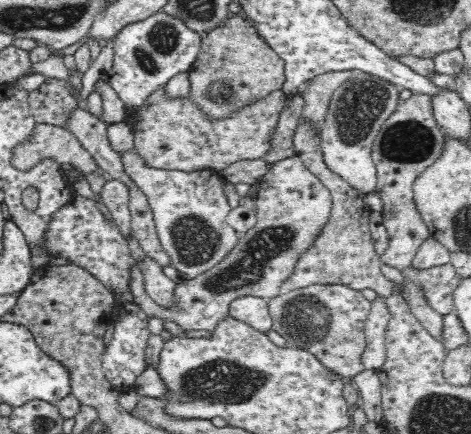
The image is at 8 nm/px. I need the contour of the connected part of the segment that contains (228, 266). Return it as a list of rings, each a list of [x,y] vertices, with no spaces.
[[[296,155],[286,159],[280,159],[271,165],[271,169],[256,182],[258,191],[251,202],[257,215],[256,225],[248,231],[241,233],[236,246],[220,259],[220,263],[210,267],[208,271],[192,277],[192,279],[181,280],[174,287],[174,303],[168,307],[158,305],[144,290],[141,283],[139,271],[136,266],[131,269],[131,282],[129,283],[131,292],[134,294],[134,302],[138,304],[148,319],[160,318],[164,323],[174,321],[183,331],[212,331],[218,321],[222,321],[229,313],[230,302],[239,297],[254,296],[269,300],[280,295],[280,286],[286,277],[294,271],[294,263],[298,257],[305,253],[317,239],[322,229],[322,225],[328,222],[332,209],[332,194],[319,180],[312,174],[303,161]]]

